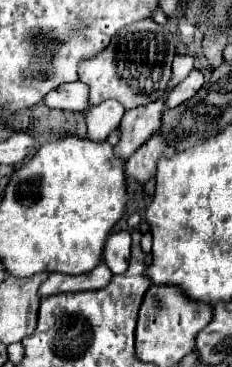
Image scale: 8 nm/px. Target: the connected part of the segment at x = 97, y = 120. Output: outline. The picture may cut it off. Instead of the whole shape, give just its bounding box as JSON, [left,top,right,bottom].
[86,100,126,140]

